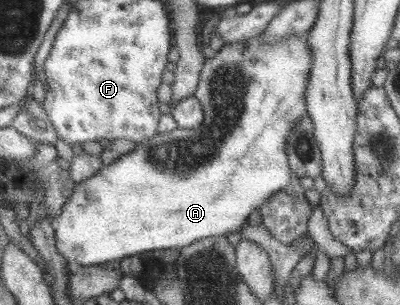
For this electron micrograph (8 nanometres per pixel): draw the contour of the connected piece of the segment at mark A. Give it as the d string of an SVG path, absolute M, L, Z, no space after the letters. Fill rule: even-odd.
M260 36L249 37L240 43L222 44L212 57L206 58L199 71L198 83L193 96L201 103L203 122L196 129L175 128L168 132L157 133L150 140L136 144L131 153L122 155L112 165L106 165L82 183L74 185L74 193L68 203L64 203L62 213L58 215L55 224L56 247L70 263L82 266L98 266L114 259L132 257L143 251L154 249L176 249L190 245L193 241L207 237L226 237L229 233L239 231L247 223L247 217L255 209L268 201L272 194L289 184L291 169L286 155L286 138L295 121L301 115L307 114L305 108L305 93L311 66L311 55L307 46L306 36L288 36L279 42L265 44Z

